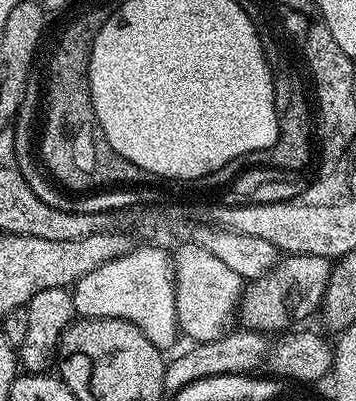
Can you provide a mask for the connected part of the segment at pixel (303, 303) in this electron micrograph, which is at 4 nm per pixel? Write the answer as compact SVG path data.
M303 253L284 256L272 272L266 273L264 277L258 277L244 288L237 306L237 321L238 317L240 321L238 324L242 328L252 329L264 335L288 330L291 327L289 325L298 317L307 317L314 309L316 312L322 306L332 264L330 257Z

